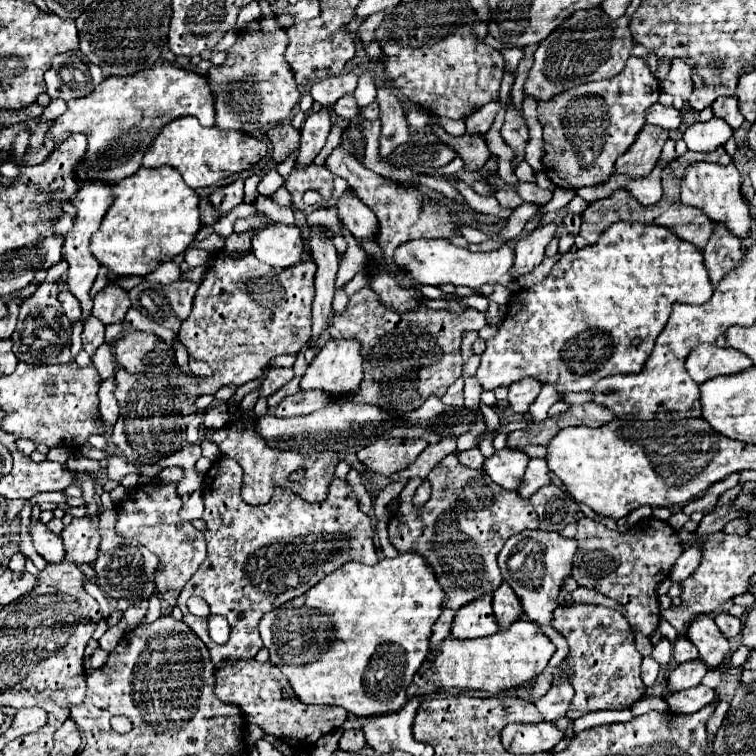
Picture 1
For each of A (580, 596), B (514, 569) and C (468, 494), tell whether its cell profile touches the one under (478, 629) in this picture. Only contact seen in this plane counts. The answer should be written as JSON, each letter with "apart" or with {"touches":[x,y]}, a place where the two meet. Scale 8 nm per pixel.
{"A":"apart","B":"apart","C":{"touches":[473,599]}}

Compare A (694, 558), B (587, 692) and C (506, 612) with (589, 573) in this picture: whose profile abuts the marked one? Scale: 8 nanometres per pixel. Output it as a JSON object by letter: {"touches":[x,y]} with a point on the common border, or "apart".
{"A":{"touches":[676,561]},"B":{"touches":[630,625]},"C":"apart"}

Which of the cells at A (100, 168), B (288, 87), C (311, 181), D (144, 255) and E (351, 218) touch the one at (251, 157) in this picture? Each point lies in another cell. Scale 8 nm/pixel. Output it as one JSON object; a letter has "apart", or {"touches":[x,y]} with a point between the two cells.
{"A":{"touches":[168,122]},"B":{"touches":[231,130]},"C":"apart","D":{"touches":[175,169]},"E":"apart"}

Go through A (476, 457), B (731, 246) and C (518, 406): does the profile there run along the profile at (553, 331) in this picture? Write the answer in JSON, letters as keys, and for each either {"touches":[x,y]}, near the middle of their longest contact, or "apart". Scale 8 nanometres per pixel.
{"A":"apart","B":{"touches":[706,268]},"C":{"touches":[529,377]}}

